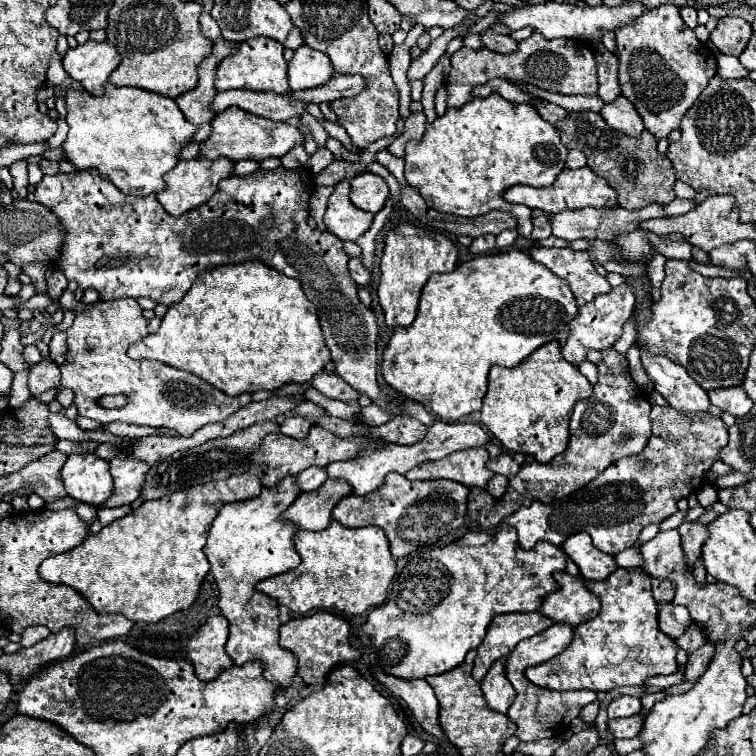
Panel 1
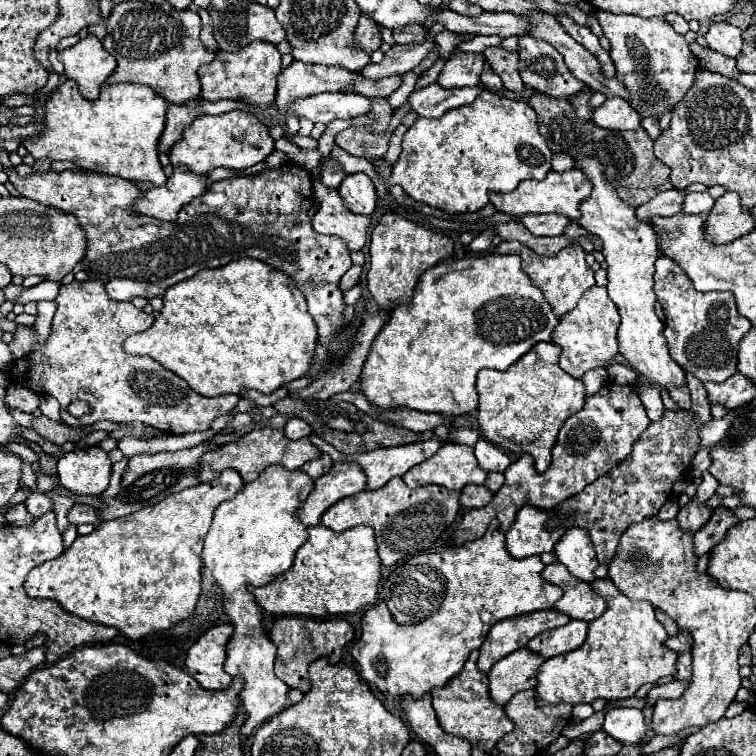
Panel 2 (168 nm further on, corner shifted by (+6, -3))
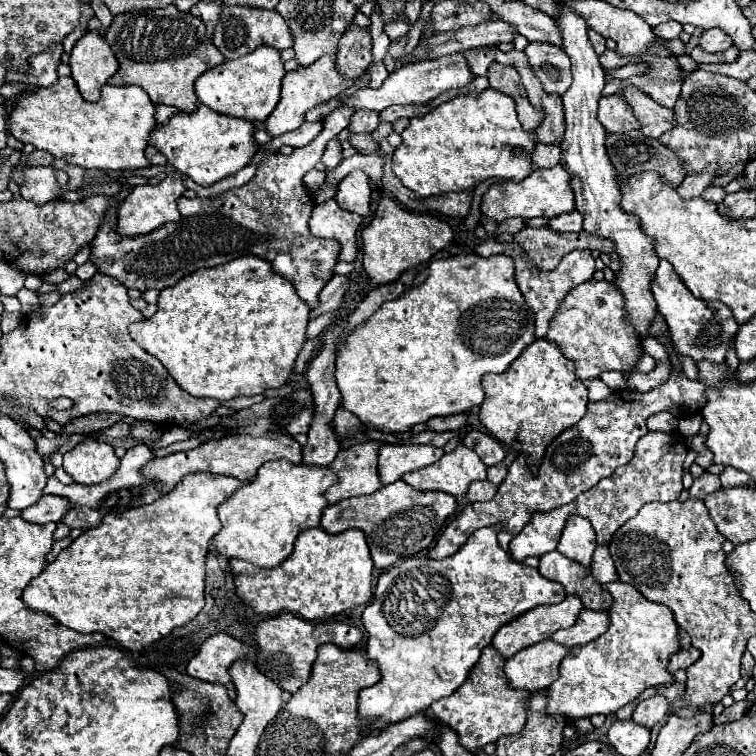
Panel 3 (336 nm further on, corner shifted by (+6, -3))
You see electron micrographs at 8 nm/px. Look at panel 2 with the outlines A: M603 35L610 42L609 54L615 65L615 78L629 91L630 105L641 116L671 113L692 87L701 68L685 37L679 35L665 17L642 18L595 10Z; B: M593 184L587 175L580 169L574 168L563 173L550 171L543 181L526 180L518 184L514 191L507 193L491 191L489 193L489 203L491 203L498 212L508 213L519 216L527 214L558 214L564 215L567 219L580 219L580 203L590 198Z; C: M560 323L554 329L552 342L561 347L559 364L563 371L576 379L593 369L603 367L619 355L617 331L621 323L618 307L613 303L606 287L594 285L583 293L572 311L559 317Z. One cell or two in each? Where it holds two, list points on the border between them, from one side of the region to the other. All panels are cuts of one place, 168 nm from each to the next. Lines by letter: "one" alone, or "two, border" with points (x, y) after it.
A: one
B: one
C: one

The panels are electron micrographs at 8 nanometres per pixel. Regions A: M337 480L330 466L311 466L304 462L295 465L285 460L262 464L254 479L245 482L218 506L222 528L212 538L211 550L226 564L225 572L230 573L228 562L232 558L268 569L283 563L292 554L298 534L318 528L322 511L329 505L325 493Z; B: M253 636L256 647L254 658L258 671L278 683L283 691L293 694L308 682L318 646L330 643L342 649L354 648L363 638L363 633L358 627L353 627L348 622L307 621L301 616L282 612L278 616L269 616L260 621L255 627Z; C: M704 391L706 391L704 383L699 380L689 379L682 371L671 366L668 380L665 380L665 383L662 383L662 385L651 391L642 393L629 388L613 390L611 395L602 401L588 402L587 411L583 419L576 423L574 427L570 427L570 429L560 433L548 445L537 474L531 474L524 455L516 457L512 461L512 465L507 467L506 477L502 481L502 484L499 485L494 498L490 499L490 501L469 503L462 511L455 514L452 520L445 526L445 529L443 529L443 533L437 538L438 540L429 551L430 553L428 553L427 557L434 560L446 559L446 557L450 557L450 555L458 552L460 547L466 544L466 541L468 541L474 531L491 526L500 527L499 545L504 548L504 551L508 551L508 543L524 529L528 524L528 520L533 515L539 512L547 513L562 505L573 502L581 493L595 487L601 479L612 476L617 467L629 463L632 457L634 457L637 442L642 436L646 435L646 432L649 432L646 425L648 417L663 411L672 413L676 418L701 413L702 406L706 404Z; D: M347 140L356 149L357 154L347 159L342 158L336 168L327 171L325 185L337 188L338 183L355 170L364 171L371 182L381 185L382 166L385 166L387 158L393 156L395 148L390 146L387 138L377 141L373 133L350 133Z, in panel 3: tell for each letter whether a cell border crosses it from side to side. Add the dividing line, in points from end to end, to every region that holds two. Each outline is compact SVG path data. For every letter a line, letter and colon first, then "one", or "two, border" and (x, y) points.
A: one
B: one
C: one
D: two, border (379, 142), (379, 149), (376, 154), (357, 154)

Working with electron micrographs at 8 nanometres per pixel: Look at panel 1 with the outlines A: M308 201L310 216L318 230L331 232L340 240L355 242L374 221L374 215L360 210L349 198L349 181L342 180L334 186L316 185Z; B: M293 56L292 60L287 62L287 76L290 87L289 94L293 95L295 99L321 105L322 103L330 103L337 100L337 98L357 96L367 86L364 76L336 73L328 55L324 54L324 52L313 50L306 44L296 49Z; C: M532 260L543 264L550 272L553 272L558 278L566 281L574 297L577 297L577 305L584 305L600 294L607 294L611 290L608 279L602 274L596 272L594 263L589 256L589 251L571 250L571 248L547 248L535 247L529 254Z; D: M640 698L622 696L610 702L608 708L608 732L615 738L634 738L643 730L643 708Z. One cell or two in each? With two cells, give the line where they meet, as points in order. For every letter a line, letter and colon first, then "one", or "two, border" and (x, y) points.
A: two, border (334, 186), (327, 199), (327, 206), (322, 217), (323, 225), (327, 231)
B: two, border (337, 73), (319, 86), (308, 90), (290, 91)
C: one
D: two, border (642, 712), (623, 718), (610, 719)

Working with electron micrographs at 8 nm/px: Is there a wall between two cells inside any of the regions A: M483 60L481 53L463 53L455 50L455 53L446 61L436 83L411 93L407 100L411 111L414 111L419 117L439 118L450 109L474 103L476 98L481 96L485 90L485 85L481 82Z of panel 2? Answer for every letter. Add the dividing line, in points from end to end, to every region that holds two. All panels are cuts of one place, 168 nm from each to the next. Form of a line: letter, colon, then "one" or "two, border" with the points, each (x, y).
A: two, border (437, 81), (445, 88), (472, 86), (480, 82)

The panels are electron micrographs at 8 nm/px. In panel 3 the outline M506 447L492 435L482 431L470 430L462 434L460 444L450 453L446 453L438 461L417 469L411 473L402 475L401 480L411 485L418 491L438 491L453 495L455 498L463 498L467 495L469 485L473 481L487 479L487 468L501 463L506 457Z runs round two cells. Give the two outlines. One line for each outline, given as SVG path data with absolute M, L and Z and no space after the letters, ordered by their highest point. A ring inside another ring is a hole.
M470 430L468 433L462 434L461 442L472 451L475 451L487 468L501 463L507 455L506 447L489 432L483 433L482 431Z
M462 442L438 461L402 475L401 480L418 491L438 491L463 498L473 481L487 479L487 467L475 451Z

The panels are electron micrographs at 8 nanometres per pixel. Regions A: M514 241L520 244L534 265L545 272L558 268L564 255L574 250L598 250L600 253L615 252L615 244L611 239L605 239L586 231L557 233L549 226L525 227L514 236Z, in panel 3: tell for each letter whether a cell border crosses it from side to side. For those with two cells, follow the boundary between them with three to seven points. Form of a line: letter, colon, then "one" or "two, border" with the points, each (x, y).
A: one

